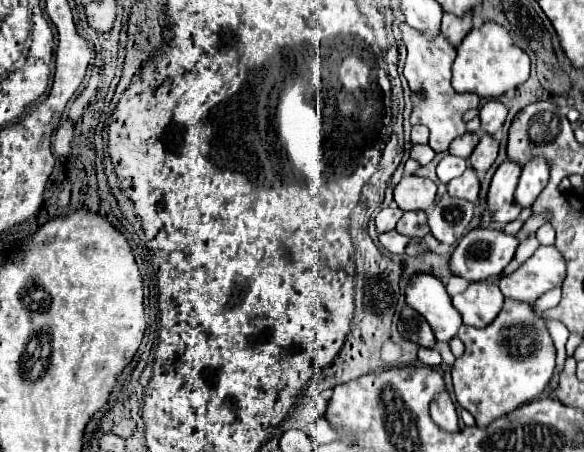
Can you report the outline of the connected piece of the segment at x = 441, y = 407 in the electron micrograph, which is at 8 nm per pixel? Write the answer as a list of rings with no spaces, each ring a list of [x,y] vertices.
[[[439,392],[431,402],[431,418],[447,432],[459,430],[459,418],[455,412],[455,404],[447,392]]]

